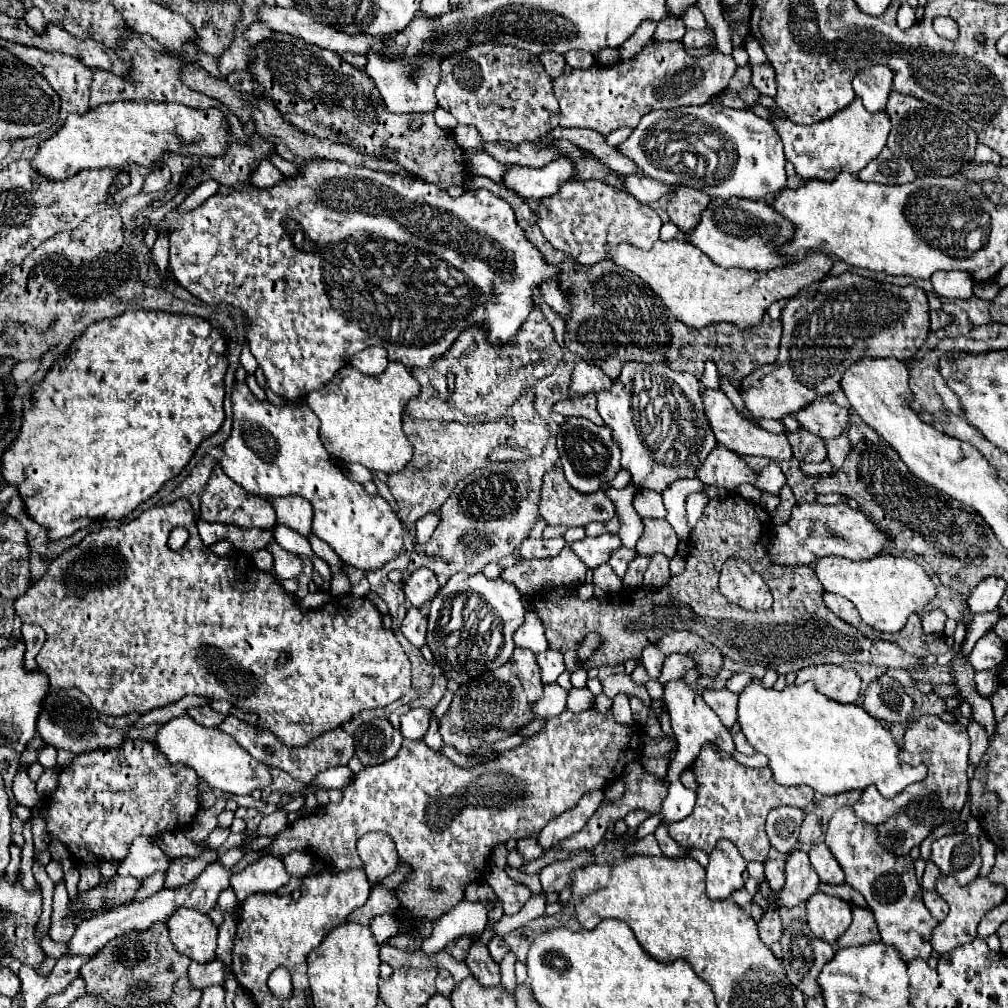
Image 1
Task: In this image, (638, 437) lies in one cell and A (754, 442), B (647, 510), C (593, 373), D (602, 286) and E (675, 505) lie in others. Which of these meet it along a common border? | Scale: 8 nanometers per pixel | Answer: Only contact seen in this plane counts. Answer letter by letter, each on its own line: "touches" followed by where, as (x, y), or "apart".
A: touches (707, 418)
B: touches (650, 489)
C: touches (604, 389)
D: touches (665, 365)
E: touches (677, 480)

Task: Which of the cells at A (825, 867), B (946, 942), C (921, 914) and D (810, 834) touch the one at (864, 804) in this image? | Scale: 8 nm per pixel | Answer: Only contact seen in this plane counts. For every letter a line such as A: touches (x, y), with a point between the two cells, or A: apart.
A: apart
B: apart
C: touches (861, 818)
D: apart

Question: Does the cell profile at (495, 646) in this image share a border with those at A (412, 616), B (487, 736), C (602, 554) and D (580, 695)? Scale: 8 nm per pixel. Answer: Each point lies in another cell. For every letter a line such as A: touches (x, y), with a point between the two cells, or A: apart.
A: touches (424, 627)
B: touches (490, 670)
C: apart
D: apart

